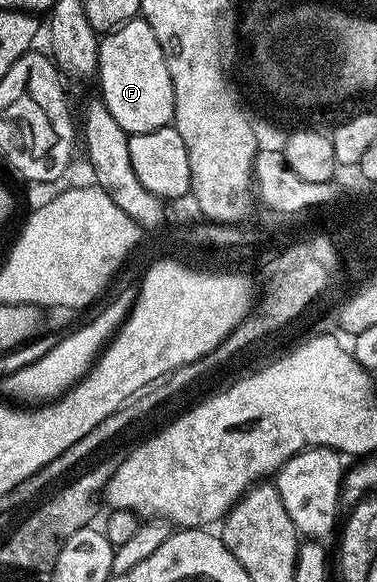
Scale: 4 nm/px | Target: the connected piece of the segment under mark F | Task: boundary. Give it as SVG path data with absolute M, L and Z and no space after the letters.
M129 19L99 42L97 83L102 90L101 103L112 117L116 117L127 135L152 133L171 126L174 118L172 77L160 41L156 41L156 33L152 33L152 25L148 25L145 19Z

